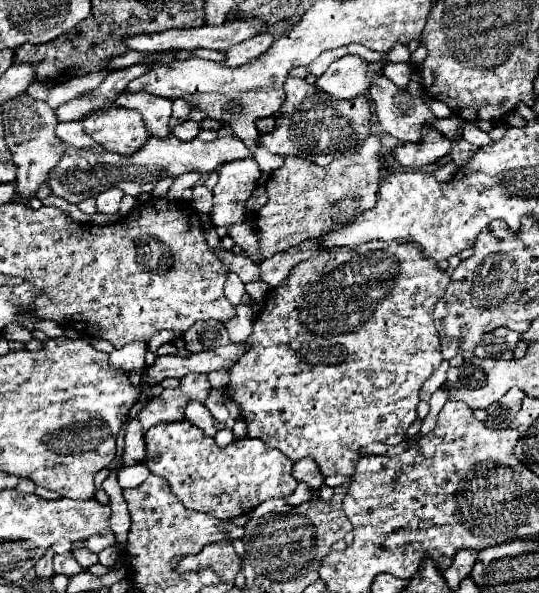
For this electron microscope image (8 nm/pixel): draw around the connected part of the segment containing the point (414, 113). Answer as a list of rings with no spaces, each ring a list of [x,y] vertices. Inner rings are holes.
[[[375,73],[373,83],[371,83],[367,95],[369,95],[369,99],[371,99],[373,107],[375,107],[377,121],[379,121],[379,125],[381,125],[381,129],[383,129],[385,133],[397,137],[397,139],[403,141],[403,143],[415,143],[415,141],[419,141],[419,137],[421,137],[421,127],[427,125],[427,123],[429,123],[429,125],[437,125],[439,131],[441,131],[445,137],[449,137],[449,139],[453,139],[453,137],[461,131],[463,123],[461,123],[459,119],[437,119],[437,117],[429,111],[429,107],[427,107],[427,103],[423,101],[425,100],[423,97],[394,97],[400,92],[402,92],[402,90],[389,81],[385,75],[377,75],[377,73]]]

